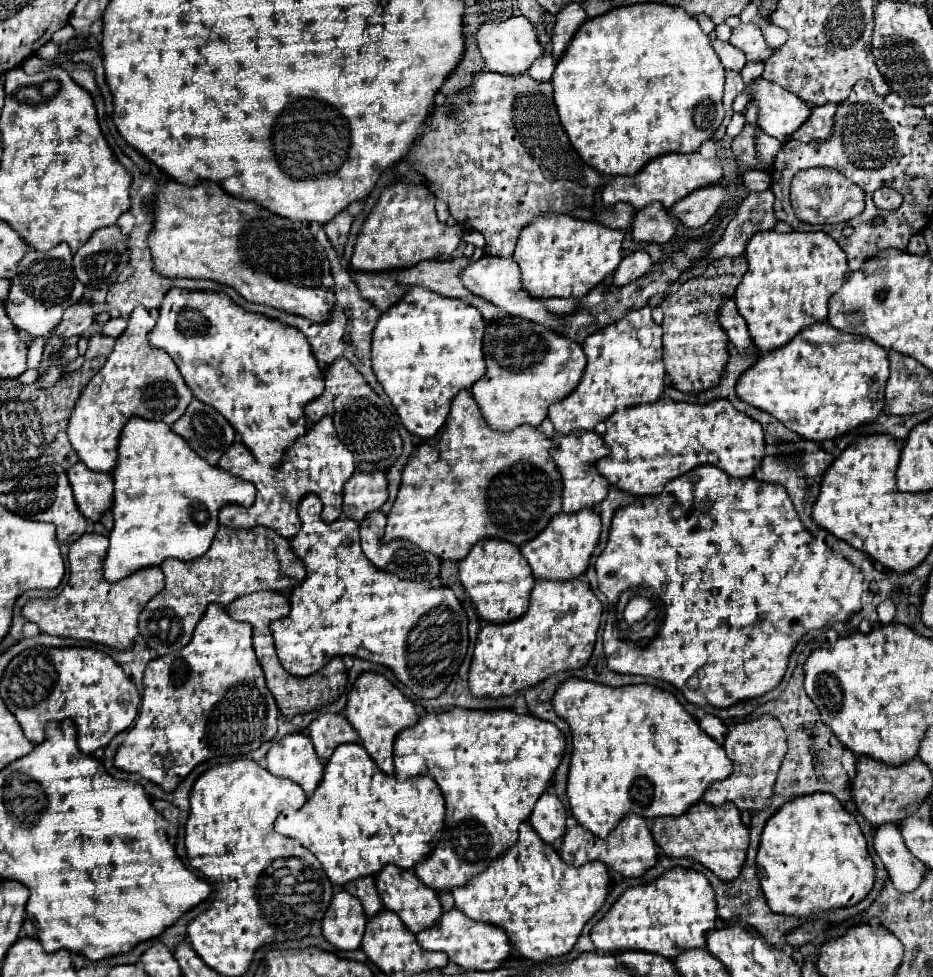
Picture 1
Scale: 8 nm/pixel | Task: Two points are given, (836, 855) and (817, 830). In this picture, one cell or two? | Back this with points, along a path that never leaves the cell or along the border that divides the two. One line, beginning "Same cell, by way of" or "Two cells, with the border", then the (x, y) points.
Same cell, by way of (822, 844)

